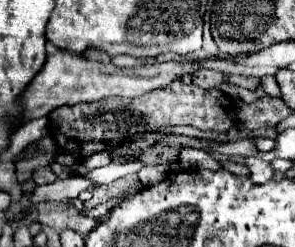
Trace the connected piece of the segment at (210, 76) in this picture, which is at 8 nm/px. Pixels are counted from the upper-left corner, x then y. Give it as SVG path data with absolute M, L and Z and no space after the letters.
M199 69L197 73L193 73L193 85L201 87L201 89L217 89L223 83L223 75L219 71L213 69Z

